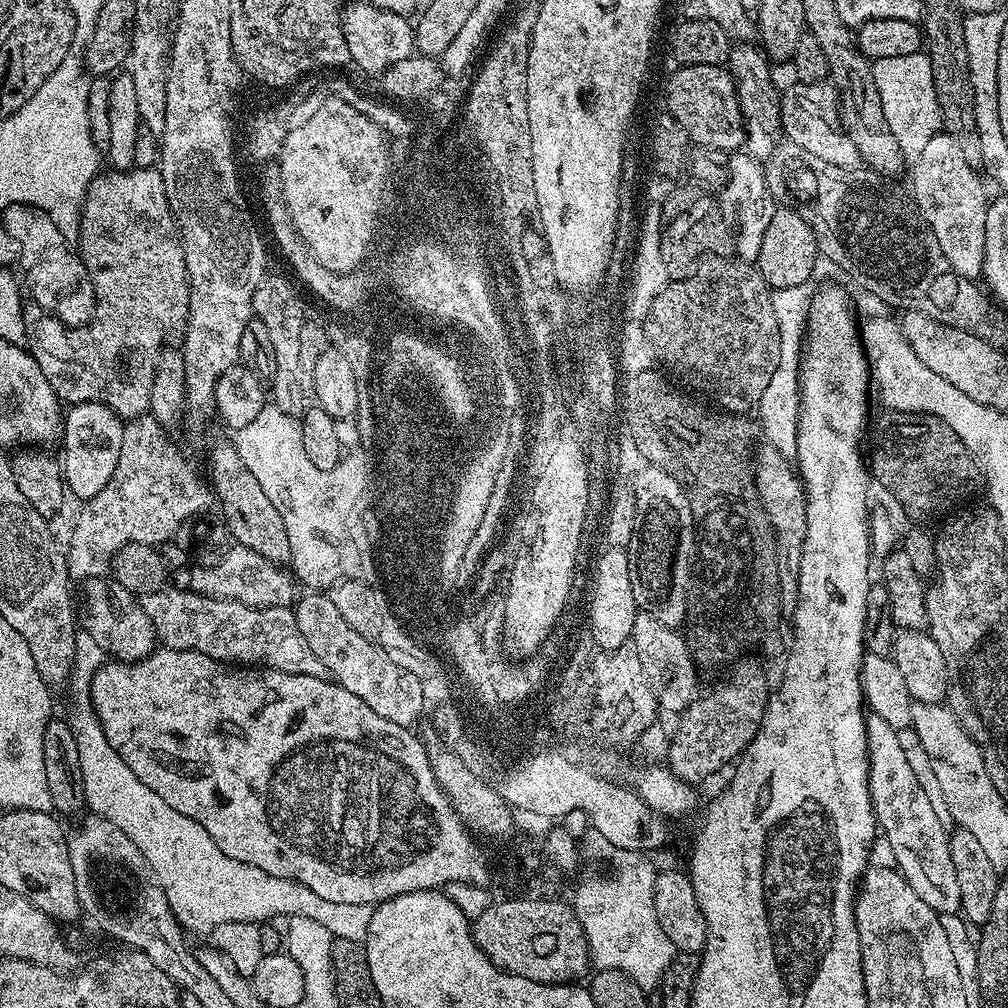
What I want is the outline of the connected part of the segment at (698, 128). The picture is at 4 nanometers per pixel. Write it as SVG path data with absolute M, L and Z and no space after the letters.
M685 64L668 80L667 111L681 124L689 141L700 148L723 152L743 149L746 144L744 115L738 102L736 84L727 67L718 64Z

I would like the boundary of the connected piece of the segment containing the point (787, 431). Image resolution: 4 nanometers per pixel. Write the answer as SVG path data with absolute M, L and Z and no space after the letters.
M808 284L782 288L772 292L771 306L778 319L779 358L774 375L766 386L765 393L759 399L756 408L761 433L783 457L795 459L797 454L797 422L800 416L800 347L803 344L804 326L808 315L808 302L811 299L811 287Z

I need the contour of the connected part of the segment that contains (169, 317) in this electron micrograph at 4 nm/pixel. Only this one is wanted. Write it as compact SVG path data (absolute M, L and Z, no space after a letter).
M131 167L127 172L104 170L96 175L86 190L84 205L80 208L80 239L78 251L81 260L84 261L88 271L92 274L92 285L96 291L96 315L88 321L86 326L69 328L63 324L57 316L49 316L43 312L37 304L29 303L24 309L24 325L26 326L26 344L31 354L42 366L42 372L50 382L65 405L71 406L82 402L98 402L104 404L110 410L114 410L117 416L125 421L134 420L137 416L145 415L150 409L150 389L154 386L154 374L156 363L160 357L161 348L165 347L167 338L171 332L179 333L188 322L188 271L186 270L186 258L182 254L182 242L180 231L176 229L176 219L166 198L166 186L162 182L162 174L159 167L151 168Z

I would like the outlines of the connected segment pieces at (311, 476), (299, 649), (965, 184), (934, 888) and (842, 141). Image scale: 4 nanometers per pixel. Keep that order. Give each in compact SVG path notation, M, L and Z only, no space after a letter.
M265 406L254 422L250 422L245 428L241 428L235 433L234 443L238 454L242 458L242 462L246 462L246 467L250 469L250 474L254 474L254 478L258 478L258 483L262 485L262 491L266 494L266 498L270 498L270 502L274 502L274 507L278 509L278 514L282 516L282 522L286 526L286 538L290 538L290 565L291 571L294 573L295 579L301 585L304 584L308 590L327 590L340 580L363 580L367 581L373 575L374 562L370 558L370 542L368 541L367 531L360 530L358 532L358 522L360 526L360 518L364 518L367 514L367 506L370 503L370 491L366 488L365 482L365 461L358 458L355 454L345 455L338 462L338 466L334 466L334 470L318 470L318 466L314 466L314 462L310 462L310 458L306 458L306 446L302 446L302 438L300 437L299 419L292 417L290 414L283 413L282 410L275 406Z
M165 586L143 597L146 618L156 631L156 639L165 648L190 650L223 660L233 666L259 666L282 670L286 674L324 676L318 654L310 650L302 630L298 630L295 611L286 608L255 608L233 600L213 600L195 590Z
M947 134L930 138L922 154L911 161L910 168L910 195L920 209L924 223L937 238L950 266L960 276L979 277L984 270L986 210L990 203L990 196L984 193L984 184L980 181L981 173L966 162L962 150L958 150L956 139Z
M869 713L865 719L868 748L868 789L877 825L890 846L893 863L903 874L918 898L941 916L957 915L961 891L954 862L951 861L949 831L942 826L935 805L924 793L917 769L908 762L898 741L898 731L879 715Z
M793 83L793 88L784 88L780 97L780 124L785 137L793 144L802 144L806 150L810 150L818 158L822 158L831 164L837 164L843 168L859 168L862 161L854 142L846 134L846 130L840 121L840 98L836 95L836 89L831 83L801 84Z

